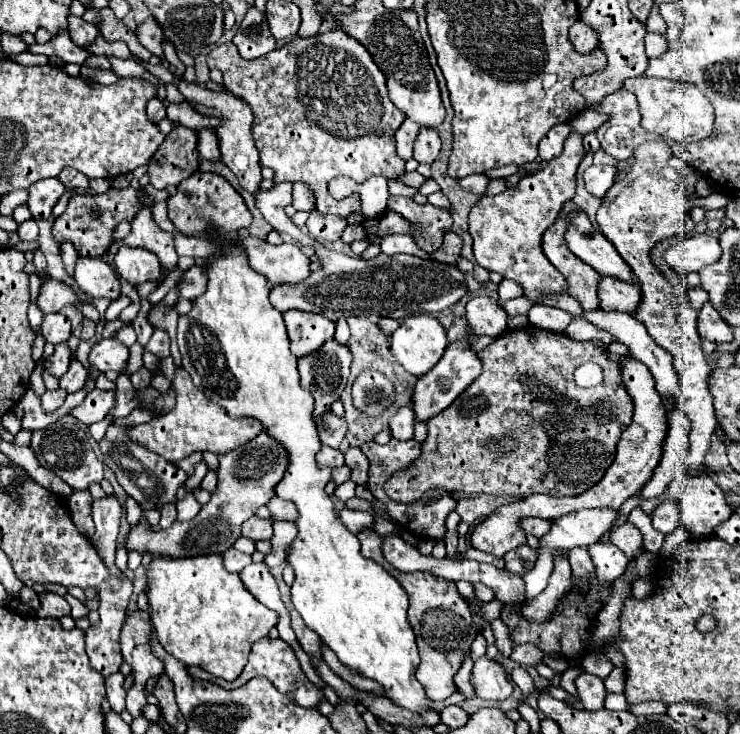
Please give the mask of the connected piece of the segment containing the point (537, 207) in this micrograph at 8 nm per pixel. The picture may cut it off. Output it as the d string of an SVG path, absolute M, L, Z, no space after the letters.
M571 133L567 137L567 141L563 143L563 153L559 157L551 159L543 171L539 171L531 177L521 177L515 187L509 187L495 197L481 197L469 213L469 233L473 237L475 261L489 271L501 273L501 277L523 283L525 295L533 303L537 303L541 299L541 295L545 295L545 293L563 293L563 275L559 275L559 271L555 271L555 267L543 255L541 237L555 223L561 207L575 197L575 173L577 173L577 167L579 167L583 155L585 155L585 149L581 143L581 135Z

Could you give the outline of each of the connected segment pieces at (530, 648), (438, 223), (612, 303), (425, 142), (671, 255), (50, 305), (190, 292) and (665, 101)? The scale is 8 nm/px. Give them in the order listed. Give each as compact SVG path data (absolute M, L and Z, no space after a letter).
M529 643L529 645L515 645L513 653L511 653L511 659L515 663L519 663L519 665L537 667L543 661L543 651L539 647L535 647L533 643Z
M390 196L386 212L390 211L399 213L415 227L411 237L427 253L441 249L443 235L453 225L453 219L445 209L435 209L429 203L417 205L411 197Z
M607 275L599 279L597 295L599 295L599 305L605 311L623 311L631 315L631 311L635 311L635 307L639 305L637 283L625 283Z
M421 127L415 147L413 147L413 159L417 159L419 163L431 165L435 161L435 157L439 155L439 151L441 151L441 139L439 139L437 131Z
M711 233L693 235L665 251L665 261L681 275L687 277L701 267L707 267L721 259L719 239Z
M47 279L47 285L41 287L41 293L37 299L37 305L43 313L57 313L67 305L75 307L81 303L85 303L85 301L77 297L73 287L63 281L57 281L57 279Z
M193 265L191 269L185 271L183 279L179 281L179 291L181 297L189 297L189 299L197 299L203 295L203 291L207 289L207 275L203 273L203 267Z
M635 77L627 79L627 89L637 95L641 127L645 131L657 133L661 137L679 141L679 143L695 143L711 135L713 127L713 107L709 99L697 89L693 83L679 83L671 79L655 79L655 77Z

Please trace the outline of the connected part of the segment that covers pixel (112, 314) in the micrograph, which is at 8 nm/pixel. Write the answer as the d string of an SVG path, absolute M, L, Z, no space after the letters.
M121 295L117 301L113 301L113 303L107 307L107 311L105 311L105 321L115 321L115 319L119 317L119 313L121 313L129 303L131 303L131 301Z

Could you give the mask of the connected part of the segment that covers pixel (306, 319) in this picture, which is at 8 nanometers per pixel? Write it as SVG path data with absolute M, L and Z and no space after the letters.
M287 311L283 317L285 317L287 333L291 339L291 351L297 357L303 357L315 351L319 343L325 343L335 333L335 323L317 313Z

